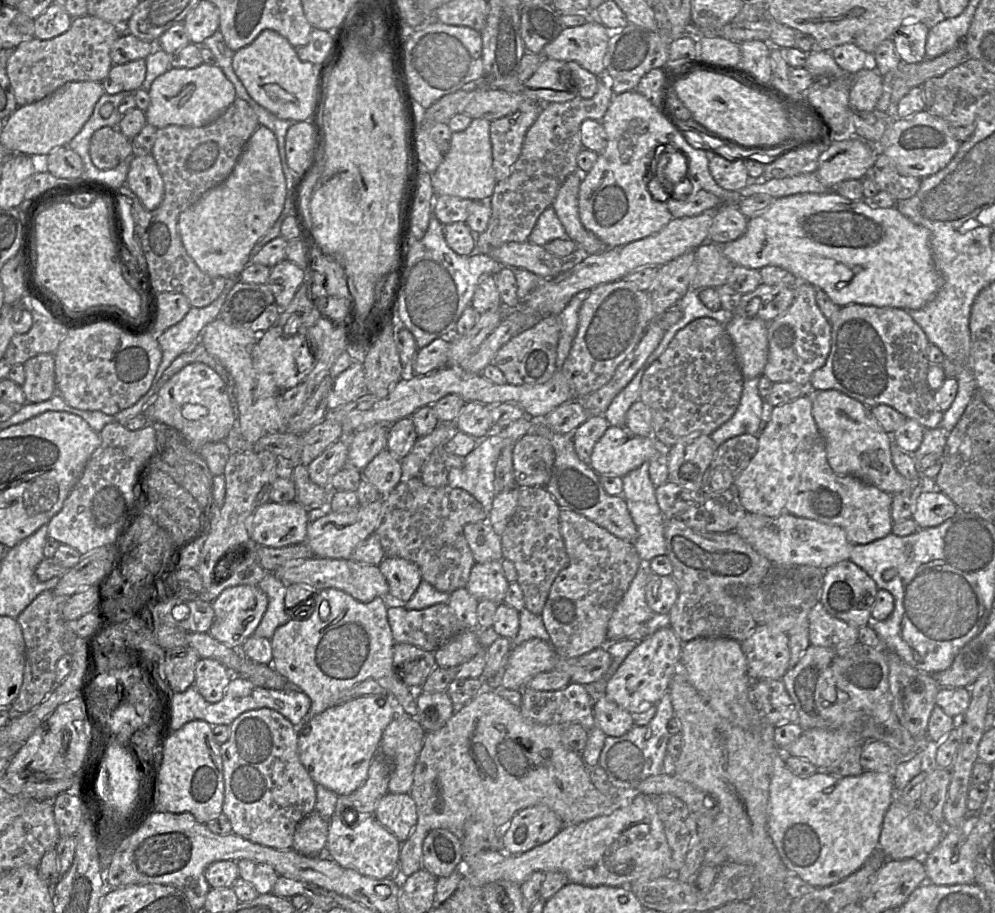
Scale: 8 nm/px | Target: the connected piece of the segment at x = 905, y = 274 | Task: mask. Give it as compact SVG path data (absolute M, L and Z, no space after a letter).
M829 190L823 194L804 193L787 197L777 198L771 205L759 215L748 220L745 233L738 239L721 246L722 253L734 265L748 269L760 270L766 266L782 268L793 274L799 282L807 282L815 288L824 291L830 300L841 308L851 304L860 304L875 307L893 307L906 311L917 310L928 304L939 292L943 285L943 278L938 271L931 249L931 235L928 229L912 222L901 214L894 206L892 208L875 208L869 201L849 200L842 197L834 190Z

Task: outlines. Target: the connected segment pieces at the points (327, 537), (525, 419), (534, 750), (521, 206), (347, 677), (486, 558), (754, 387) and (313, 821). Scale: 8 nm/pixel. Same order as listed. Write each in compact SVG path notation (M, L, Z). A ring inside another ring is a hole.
M384 496L375 502L351 509L336 512L324 510L316 514L308 523L306 540L304 543L311 549L315 557L328 559L348 559L357 545L375 534L383 518Z
M523 415L510 425L495 429L488 436L478 441L476 447L464 458L461 468L448 470L448 485L452 488L461 488L475 497L489 515L496 495L494 470L501 450L508 445L514 445L522 436L532 431L535 420L528 415Z
M483 691L463 707L457 707L455 705L455 709L456 712L454 715L442 728L436 731L426 732L425 742L415 765L414 779L410 795L415 801L418 819L417 824L409 838L401 843L399 866L404 876L410 876L419 869L423 868L423 841L427 834L433 829L447 829L461 840L464 834L464 826L466 821L468 819L477 819L482 821L483 824L488 824L489 826L499 829L502 832L515 814L525 808L535 805L544 805L553 810L563 821L564 828L565 826L579 824L599 816L611 814L613 811L622 807L630 799L630 795L633 795L633 792L618 791L614 791L612 794L603 794L594 786L586 771L586 765L581 757L581 753L568 750L562 743L561 733L565 725L542 725L535 723L525 717L519 707L514 706L508 700L494 693L493 691Z
M605 70L597 75L597 91L592 98L584 99L577 96L568 102L543 105L537 120L525 135L521 154L512 166L510 175L506 179L497 182L494 187L493 194L489 199L491 206L490 220L487 229L483 233L476 235L476 252L488 255L494 248L505 243L528 241L539 216L544 210L552 206L557 192L566 177L578 171L577 157L583 149L580 139L581 124L586 119L602 121L613 98L614 93L610 87L608 73Z
M327 588L318 590L311 599L312 599L312 612L308 617L303 619L294 619L294 618L290 619L287 623L279 626L275 630L273 636L270 639L271 649L272 649L272 667L280 675L282 675L292 687L300 689L310 698L311 706L308 713L302 719L302 723L307 723L314 716L322 713L327 708L342 704L341 697L343 697L344 693L347 692L356 684L367 679L390 680L390 678L394 677L393 653L394 653L395 641L387 619L388 604L391 603L389 598L376 597L371 602L362 603L357 601L351 595L349 595L344 591L335 588Z
M488 521L467 524L463 533L476 563L503 560L501 536Z
M759 379L744 380L741 399L735 414L710 435L717 446L735 436L743 434L755 436L764 403L758 392Z
M312 811L297 826L292 849L307 857L323 856L326 852L329 820Z

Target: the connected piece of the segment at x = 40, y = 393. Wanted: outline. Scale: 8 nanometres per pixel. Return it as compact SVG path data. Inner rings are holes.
M40 354L23 364L25 382L22 385L27 403L49 400L57 393L53 354Z

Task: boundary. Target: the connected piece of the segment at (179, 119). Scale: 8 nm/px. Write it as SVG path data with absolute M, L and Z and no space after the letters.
M204 63L196 68L170 68L153 81L148 93L150 104L145 111L146 121L157 129L169 125L206 126L221 116L237 98L233 84L222 69Z

